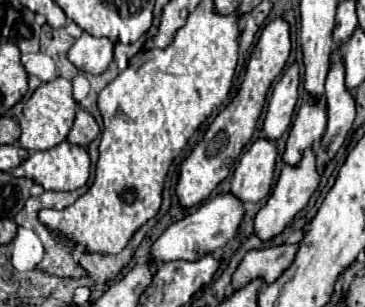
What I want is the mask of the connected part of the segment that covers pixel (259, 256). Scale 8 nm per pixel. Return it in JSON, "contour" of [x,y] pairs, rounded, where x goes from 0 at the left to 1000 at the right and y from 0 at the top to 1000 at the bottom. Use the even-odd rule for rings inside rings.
{"contour":[[[822,788],[734,801],[712,814],[685,814],[658,853],[652,879],[636,899],[636,938],[652,945],[696,906],[718,906],[729,925],[751,919],[805,847]]]}

